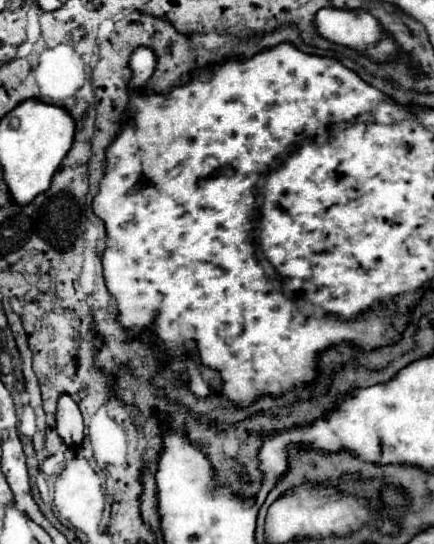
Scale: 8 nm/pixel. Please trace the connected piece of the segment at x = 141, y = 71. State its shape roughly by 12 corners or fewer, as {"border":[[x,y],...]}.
{"border":[[136,48],[130,58],[132,88],[146,86],[156,68],[148,48]]}

